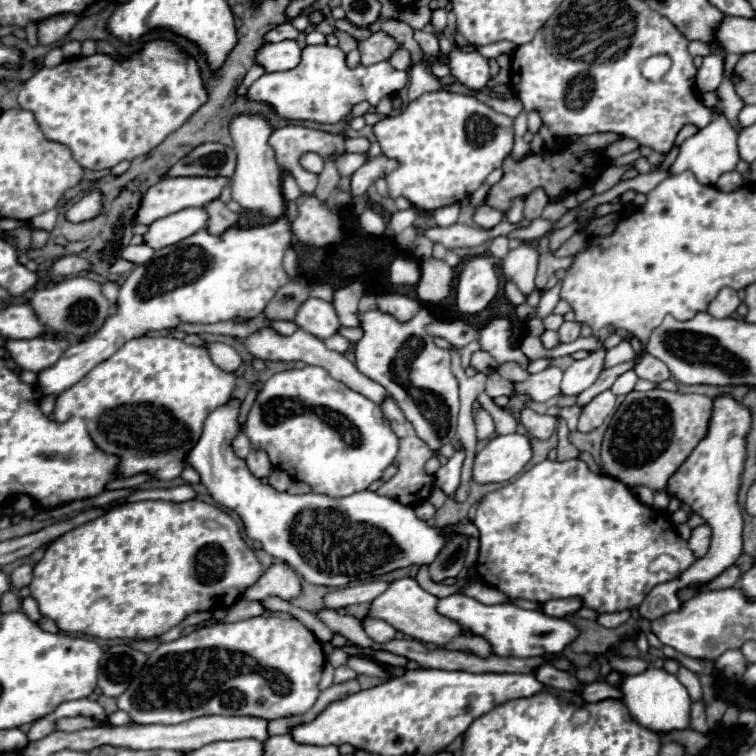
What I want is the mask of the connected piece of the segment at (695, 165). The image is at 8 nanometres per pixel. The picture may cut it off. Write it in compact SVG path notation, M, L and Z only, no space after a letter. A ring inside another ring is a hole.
M716 116L706 128L700 128L694 136L690 136L688 140L682 142L678 158L670 166L670 176L690 170L690 172L694 172L694 176L700 184L714 186L722 174L732 172L736 168L738 160L740 160L740 156L738 156L738 148L736 148L736 130L728 124L728 120L724 116Z

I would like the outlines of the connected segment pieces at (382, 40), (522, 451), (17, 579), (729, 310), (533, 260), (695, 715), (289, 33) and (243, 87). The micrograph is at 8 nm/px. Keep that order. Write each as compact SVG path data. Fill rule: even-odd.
M382 30L372 34L370 38L358 42L358 50L362 54L362 66L390 60L398 48L400 48L400 44L388 32L382 32Z
M526 434L492 438L474 458L472 478L480 484L508 482L518 476L532 458L532 444Z
M30 564L18 566L18 568L10 574L10 580L12 580L12 586L14 586L14 588L28 586L30 580L32 580L32 566L30 566Z
M722 288L722 292L718 292L718 296L710 302L708 312L714 318L728 318L736 312L736 308L740 306L740 298L736 294L736 290L732 288Z
M522 244L516 250L510 250L504 258L504 266L502 266L504 276L512 280L524 296L536 290L534 280L536 280L538 260L540 260L540 252L530 244Z
M694 702L692 704L692 722L690 728L696 732L708 732L708 724L706 724L706 712L704 712L704 702Z
M282 22L276 28L268 30L264 34L264 40L266 42L280 42L280 40L286 40L286 38L296 38L296 36L298 36L298 30L294 28L294 24L292 22Z
M252 66L248 72L246 72L246 76L244 76L244 80L242 80L242 84L238 86L238 96L242 96L260 76L264 74L264 68L262 66Z

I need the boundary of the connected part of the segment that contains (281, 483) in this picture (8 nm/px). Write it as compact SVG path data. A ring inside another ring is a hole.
M274 468L272 474L268 476L268 484L270 484L274 490L288 490L290 484L292 484L292 478L290 478L286 472L282 472L280 468Z

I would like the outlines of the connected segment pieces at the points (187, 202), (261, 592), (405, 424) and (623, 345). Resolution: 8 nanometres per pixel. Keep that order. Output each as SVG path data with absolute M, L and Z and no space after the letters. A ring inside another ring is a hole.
M164 178L158 184L150 186L142 194L142 204L138 206L138 212L134 216L134 224L152 224L158 218L164 218L168 214L180 212L184 208L192 206L204 206L212 200L216 200L222 192L222 188L228 184L228 178Z
M274 564L270 566L262 578L250 586L242 598L246 600L266 600L266 598L282 598L282 600L292 600L302 594L302 584L300 576L286 564Z
M392 398L382 402L382 412L384 412L386 418L390 420L390 426L392 426L392 430L396 432L396 436L400 438L400 452L398 452L398 456L396 456L396 460L394 460L394 462L398 464L398 474L394 474L388 482L384 482L384 484L378 488L378 494L388 496L388 498L394 498L394 500L398 500L400 504L406 504L406 506L418 506L422 500L428 498L430 488L432 488L430 484L434 482L434 476L428 476L428 474L424 472L426 460L432 458L434 454L432 454L430 448L416 436L412 424L404 418L402 410L398 408L398 404L396 404Z
M622 340L618 346L610 348L608 354L606 354L606 360L604 360L604 368L610 368L610 366L616 366L616 364L622 364L622 362L630 362L634 360L634 348L630 346L628 340Z

